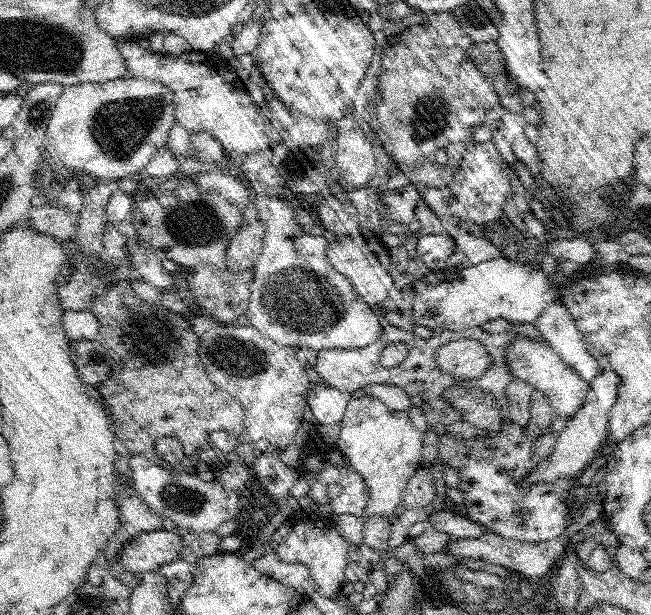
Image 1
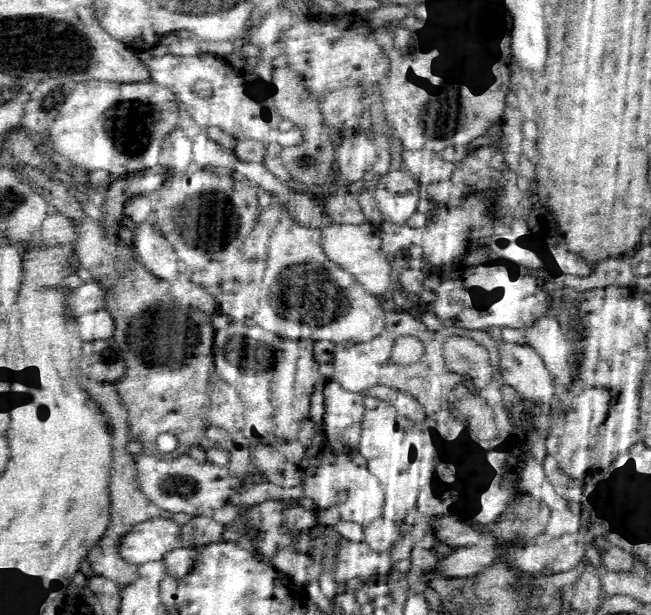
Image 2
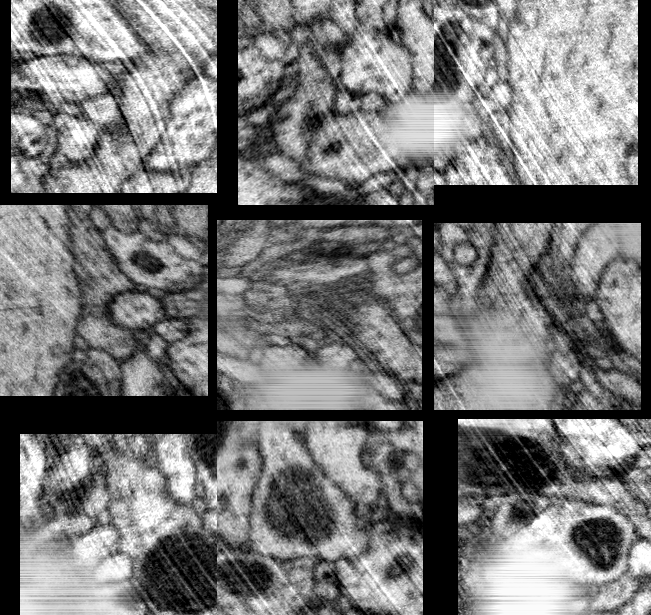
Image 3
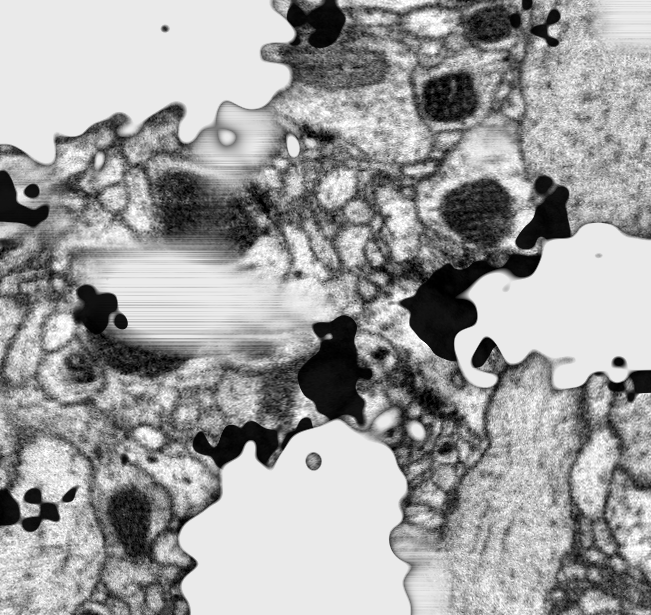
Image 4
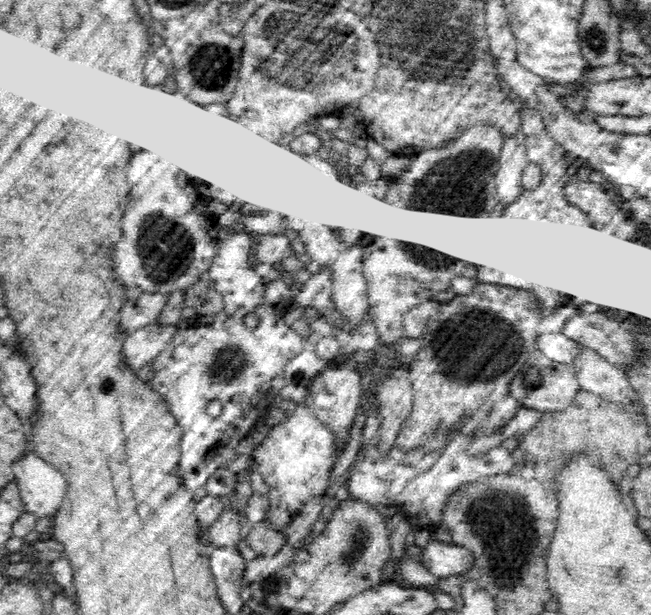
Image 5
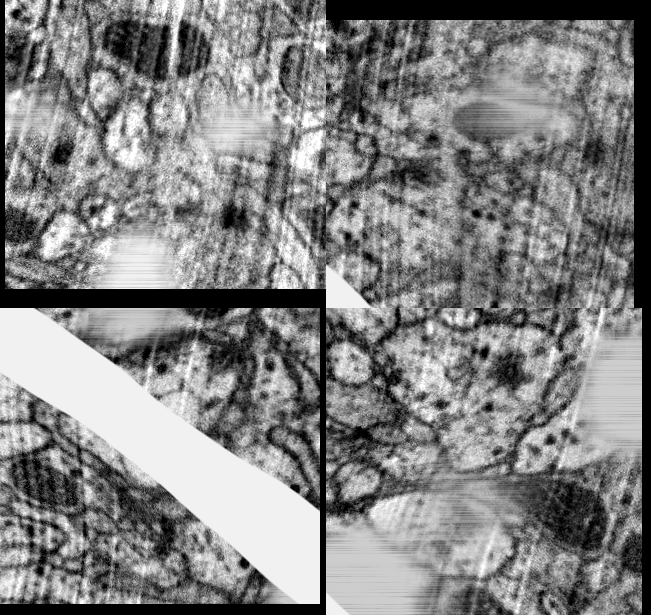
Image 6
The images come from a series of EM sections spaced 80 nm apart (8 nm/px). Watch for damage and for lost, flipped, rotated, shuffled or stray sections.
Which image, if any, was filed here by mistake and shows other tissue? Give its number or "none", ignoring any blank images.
6

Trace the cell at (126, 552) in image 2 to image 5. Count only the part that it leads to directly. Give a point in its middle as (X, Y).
(443, 561)

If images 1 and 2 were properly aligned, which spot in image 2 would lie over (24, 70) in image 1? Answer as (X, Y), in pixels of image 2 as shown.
(31, 69)

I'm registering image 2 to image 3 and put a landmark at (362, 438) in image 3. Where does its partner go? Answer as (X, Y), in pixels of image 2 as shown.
(374, 240)

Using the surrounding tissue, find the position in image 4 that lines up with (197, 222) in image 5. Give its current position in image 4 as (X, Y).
(436, 181)

